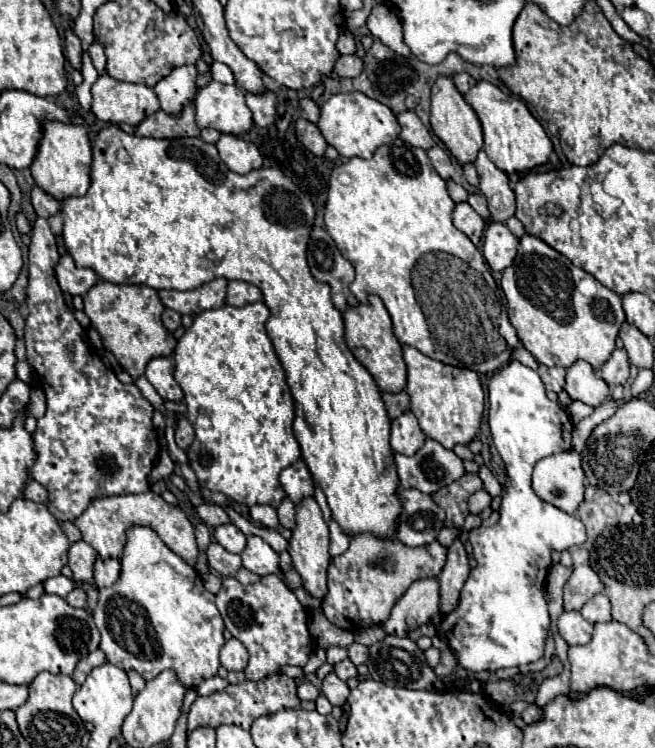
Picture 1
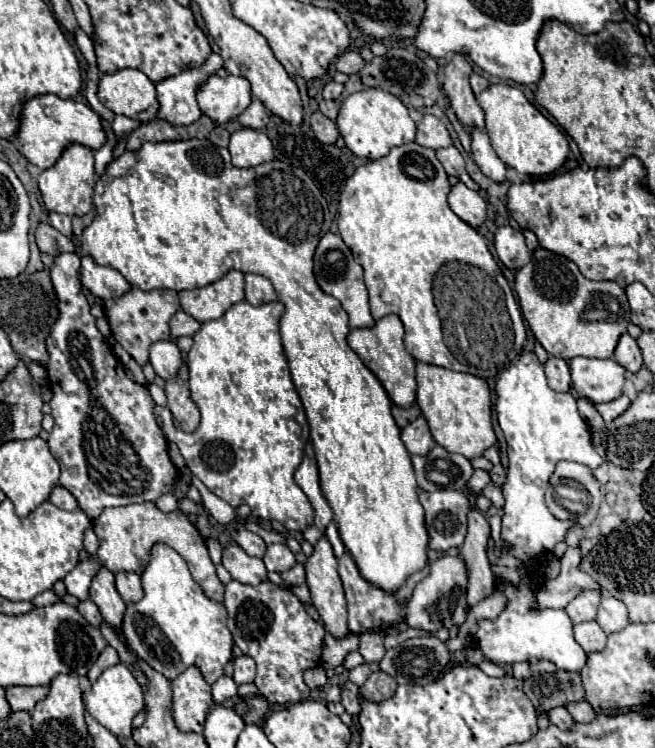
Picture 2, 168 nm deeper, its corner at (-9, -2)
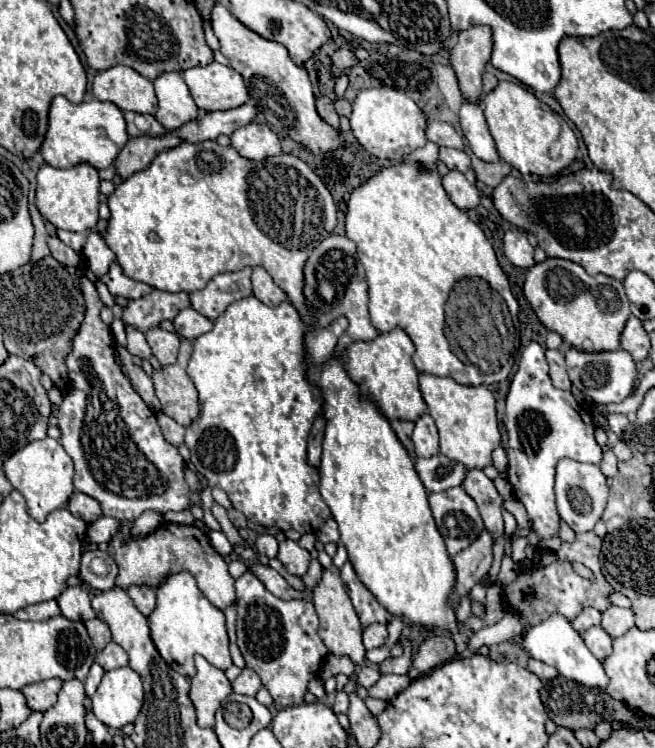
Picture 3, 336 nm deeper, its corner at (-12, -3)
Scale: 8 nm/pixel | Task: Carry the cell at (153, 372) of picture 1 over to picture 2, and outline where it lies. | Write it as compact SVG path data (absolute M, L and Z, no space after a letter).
M159 340L153 342L149 348L149 362L153 364L155 372L163 378L175 378L179 366L181 366L181 350L173 340Z

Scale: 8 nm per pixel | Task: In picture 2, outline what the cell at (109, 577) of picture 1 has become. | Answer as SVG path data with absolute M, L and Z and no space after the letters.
M119 572L115 574L117 592L123 596L125 602L141 600L141 576L135 572Z

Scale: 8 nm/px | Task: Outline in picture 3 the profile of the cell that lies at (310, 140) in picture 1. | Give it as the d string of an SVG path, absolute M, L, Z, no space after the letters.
M320 97L320 99L316 101L316 109L318 109L318 115L320 115L328 125L332 125L334 129L340 127L340 125L338 125L338 113L334 111L334 105L332 105L332 101L330 101L328 97Z

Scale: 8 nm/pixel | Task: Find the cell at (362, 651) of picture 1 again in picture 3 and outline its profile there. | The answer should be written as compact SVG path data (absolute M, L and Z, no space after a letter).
M370 625L364 629L364 647L366 649L378 649L386 643L388 631L386 625Z

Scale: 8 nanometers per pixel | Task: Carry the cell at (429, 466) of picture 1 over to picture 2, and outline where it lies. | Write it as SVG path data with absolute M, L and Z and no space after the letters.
M435 446L427 456L411 456L417 484L421 490L435 492L441 488L465 490L473 474L471 462L461 454L449 454L445 448Z

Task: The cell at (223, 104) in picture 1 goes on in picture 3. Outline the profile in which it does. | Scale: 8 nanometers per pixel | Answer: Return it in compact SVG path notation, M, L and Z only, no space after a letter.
M216 61L206 67L186 69L182 77L196 105L206 113L236 109L248 101L248 89L240 73Z

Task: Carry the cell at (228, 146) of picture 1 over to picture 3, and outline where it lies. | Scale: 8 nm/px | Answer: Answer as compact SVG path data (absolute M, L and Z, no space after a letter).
M248 123L230 135L232 147L246 159L264 161L266 157L280 155L280 139L270 131L268 125Z

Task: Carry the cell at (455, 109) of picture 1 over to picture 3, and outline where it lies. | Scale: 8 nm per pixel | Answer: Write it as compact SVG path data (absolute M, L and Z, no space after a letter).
M476 25L458 33L458 41L450 51L450 67L456 73L464 101L478 105L482 93L482 71L490 61L492 31Z

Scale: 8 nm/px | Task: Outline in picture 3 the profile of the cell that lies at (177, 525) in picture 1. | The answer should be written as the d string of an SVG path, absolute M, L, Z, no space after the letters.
M120 521L120 531L108 543L108 553L118 565L116 585L126 589L128 585L150 585L156 587L168 573L190 571L206 595L206 599L218 609L226 609L234 603L234 579L228 573L228 565L210 545L208 535L196 525L162 523L148 535L132 535L132 521Z

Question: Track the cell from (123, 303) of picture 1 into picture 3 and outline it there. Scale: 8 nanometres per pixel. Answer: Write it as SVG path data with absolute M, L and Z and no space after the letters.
M154 289L150 295L132 299L124 307L122 321L142 333L160 327L162 321L172 321L182 309L190 307L188 293L166 293Z

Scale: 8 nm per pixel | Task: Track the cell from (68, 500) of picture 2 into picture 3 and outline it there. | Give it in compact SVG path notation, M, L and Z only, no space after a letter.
M74 491L74 493L70 495L66 509L68 509L72 515L84 519L86 523L92 523L92 521L96 521L98 517L102 517L98 501L94 501L92 497L88 497L88 495L80 493L80 491Z

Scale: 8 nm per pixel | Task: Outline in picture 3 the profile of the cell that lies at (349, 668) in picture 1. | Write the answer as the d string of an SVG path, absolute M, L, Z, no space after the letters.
M364 665L364 667L360 667L360 671L358 671L358 677L356 677L356 681L362 685L362 687L366 687L366 689L370 689L376 681L378 681L378 677L380 677L380 671L378 669L374 669L374 667L368 667L368 665Z

